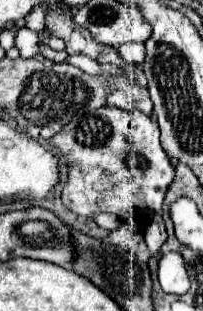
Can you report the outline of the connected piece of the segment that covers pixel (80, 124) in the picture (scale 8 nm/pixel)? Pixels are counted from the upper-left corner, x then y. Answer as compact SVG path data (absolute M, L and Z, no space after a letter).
M101 107L95 113L73 119L65 125L51 143L67 157L69 181L63 189L63 205L79 217L93 219L99 213L113 213L127 221L141 221L141 229L155 217L161 215L165 191L175 177L175 167L159 143L157 123L141 111L123 111L117 107Z

